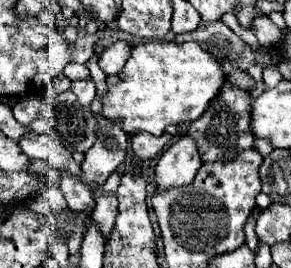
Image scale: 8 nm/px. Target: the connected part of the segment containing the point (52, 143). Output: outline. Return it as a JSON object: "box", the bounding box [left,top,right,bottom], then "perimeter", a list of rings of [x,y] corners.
{"box":[20,134,80,178],"perimeter":[[[26,134],[20,138],[20,148],[24,154],[28,154],[30,158],[42,158],[46,162],[50,162],[54,168],[58,170],[68,170],[70,174],[74,174],[76,178],[80,178],[80,166],[72,160],[70,152],[64,150],[64,146],[52,138],[48,138],[48,134]]]}

